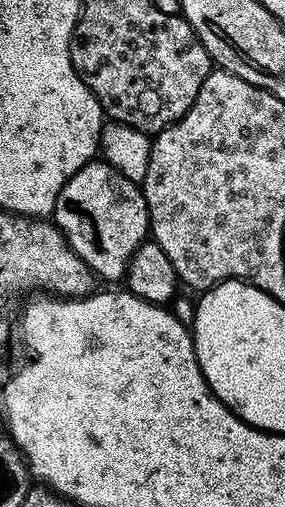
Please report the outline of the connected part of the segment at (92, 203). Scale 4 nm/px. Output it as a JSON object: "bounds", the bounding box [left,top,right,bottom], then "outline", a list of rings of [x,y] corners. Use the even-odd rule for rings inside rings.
{"bounds":[52,161,150,281],"outline":[[[91,161],[84,164],[60,189],[58,200],[54,202],[52,222],[66,238],[66,244],[70,246],[70,250],[86,264],[93,274],[95,271],[102,279],[122,281],[126,278],[130,258],[134,256],[139,245],[147,242],[150,214],[139,184],[124,177],[110,163]]]}

